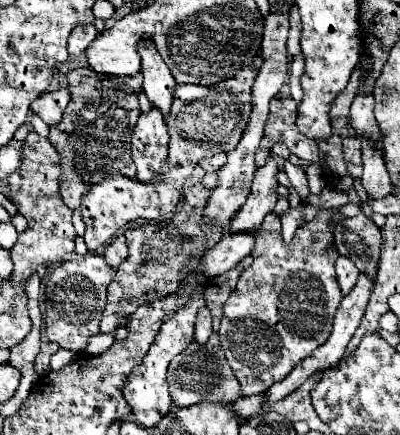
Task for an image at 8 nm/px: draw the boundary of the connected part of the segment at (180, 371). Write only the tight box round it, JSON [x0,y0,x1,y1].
[167,331,241,407]

